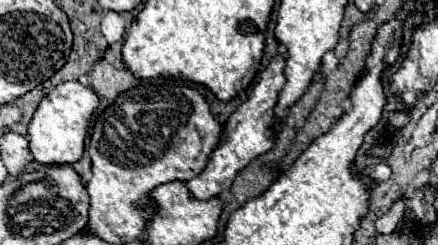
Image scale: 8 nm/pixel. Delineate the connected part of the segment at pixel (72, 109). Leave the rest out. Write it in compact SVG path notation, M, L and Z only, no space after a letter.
M66 81L56 85L38 105L30 125L30 153L38 163L76 163L84 153L84 139L88 133L88 121L98 107L100 97L92 87L82 85L80 81Z

